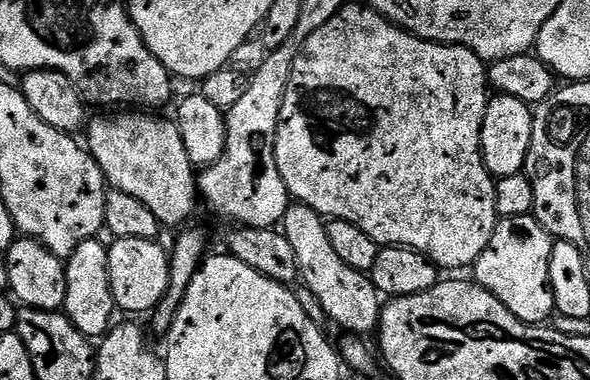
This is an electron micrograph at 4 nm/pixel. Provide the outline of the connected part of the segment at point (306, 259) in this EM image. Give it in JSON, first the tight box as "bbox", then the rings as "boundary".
{"bbox":[281,204,381,336],"boundary":[[[291,204],[284,214],[281,223],[281,233],[289,240],[293,248],[293,256],[297,256],[297,268],[301,282],[307,285],[307,290],[319,301],[319,306],[351,336],[367,336],[379,324],[381,295],[371,282],[370,277],[362,270],[349,268],[329,241],[327,222],[323,215],[313,208],[302,204]]]}

